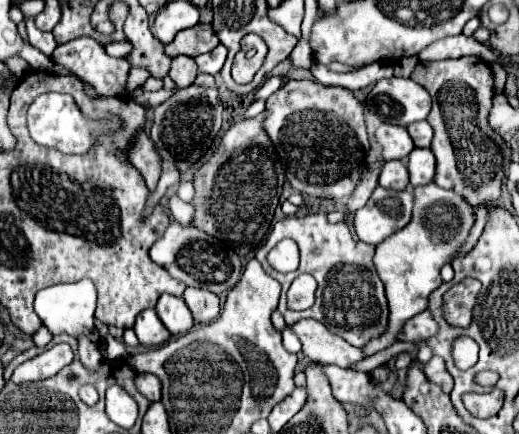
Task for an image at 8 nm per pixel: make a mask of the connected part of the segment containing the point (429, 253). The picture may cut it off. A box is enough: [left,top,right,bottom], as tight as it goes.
[362,182,474,356]

